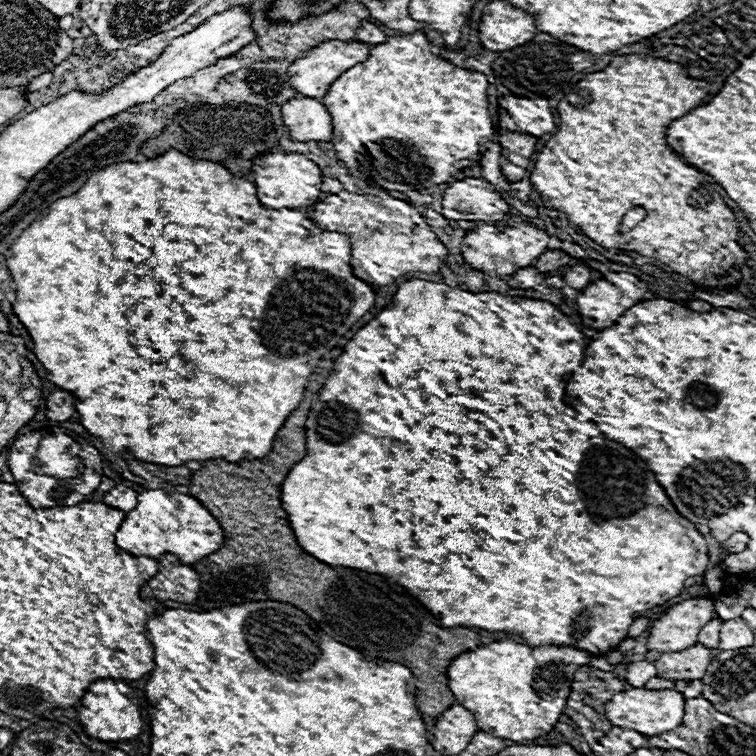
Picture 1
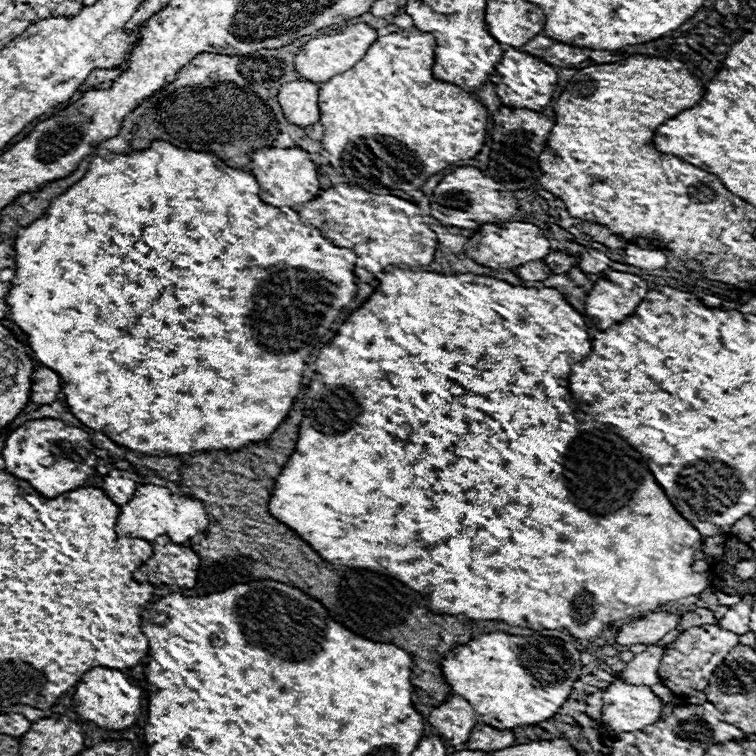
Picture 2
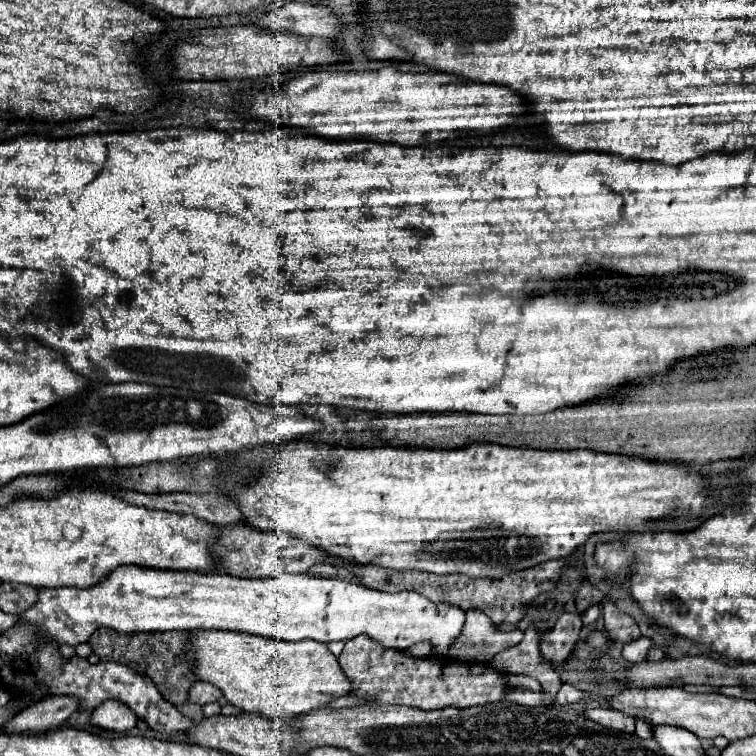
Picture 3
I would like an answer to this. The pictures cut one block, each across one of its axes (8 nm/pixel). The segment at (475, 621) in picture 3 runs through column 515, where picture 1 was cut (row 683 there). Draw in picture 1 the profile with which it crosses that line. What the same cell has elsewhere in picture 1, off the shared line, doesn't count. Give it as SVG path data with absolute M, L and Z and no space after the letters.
M642 660L642 662L634 662L634 664L628 664L628 674L626 674L626 682L634 688L644 688L646 682L650 678L658 676L656 674L656 668L652 662L648 660Z

